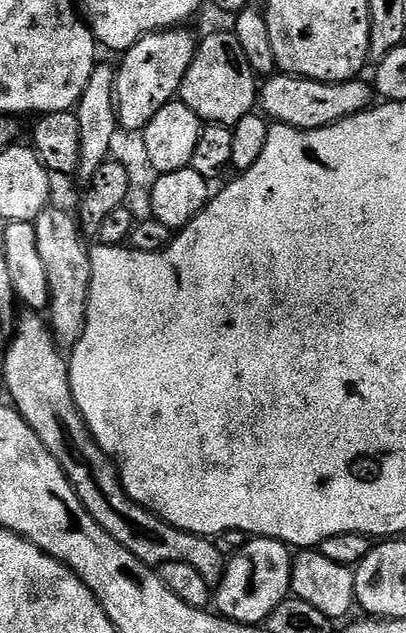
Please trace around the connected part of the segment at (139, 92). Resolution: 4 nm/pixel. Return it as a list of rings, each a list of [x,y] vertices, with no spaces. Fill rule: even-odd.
[[[183,26],[148,32],[132,48],[122,53],[115,75],[115,108],[118,127],[125,132],[140,132],[153,122],[153,114],[179,95],[179,87],[195,57],[197,36]]]

